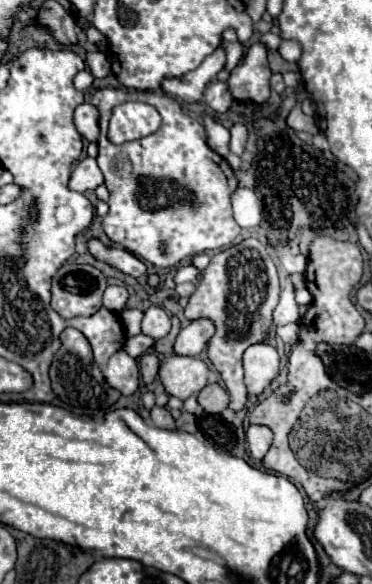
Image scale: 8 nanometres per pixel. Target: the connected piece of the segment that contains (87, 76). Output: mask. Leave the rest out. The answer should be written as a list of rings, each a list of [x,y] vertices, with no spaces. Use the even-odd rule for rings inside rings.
[[[84,69],[84,71],[80,71],[80,73],[74,77],[74,87],[76,87],[78,91],[86,91],[86,89],[92,87],[92,81],[94,81],[92,73],[90,73],[88,69]]]

